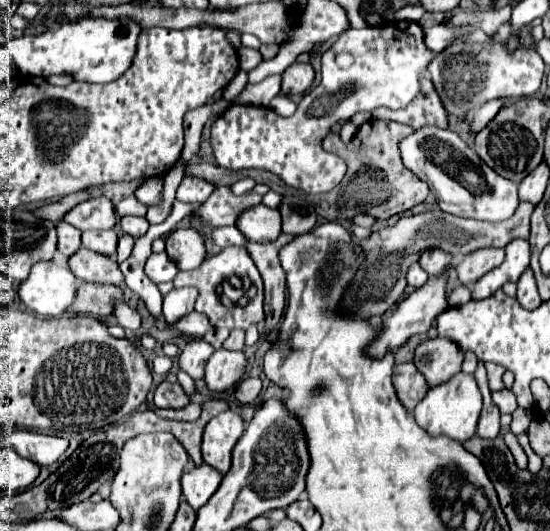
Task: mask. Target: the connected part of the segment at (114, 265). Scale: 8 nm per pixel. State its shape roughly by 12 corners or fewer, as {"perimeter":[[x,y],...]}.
{"perimeter":[[81,247],[69,257],[75,277],[121,285],[113,257]]}

